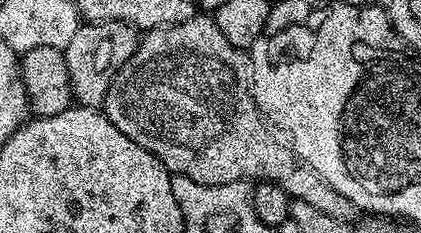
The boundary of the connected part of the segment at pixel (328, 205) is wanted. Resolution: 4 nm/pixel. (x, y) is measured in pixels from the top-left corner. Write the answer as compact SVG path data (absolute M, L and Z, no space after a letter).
M196 16L176 26L159 26L139 39L139 47L115 73L101 107L102 113L129 140L141 144L172 175L180 174L203 185L233 184L234 181L275 182L292 200L313 204L327 216L352 217L357 207L341 196L329 180L325 180L305 160L295 155L286 141L278 142L263 113L257 108L251 92L251 55L233 48L217 28L214 17Z

